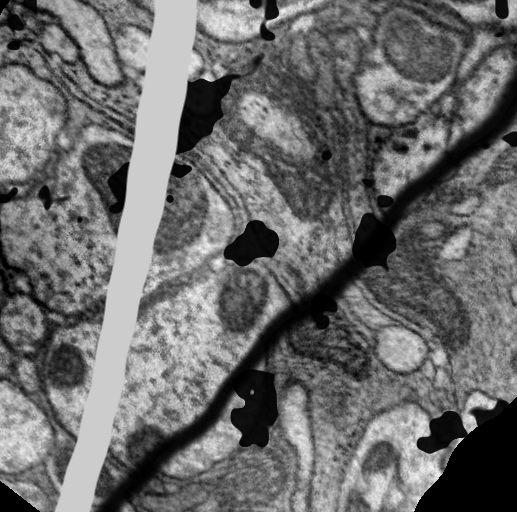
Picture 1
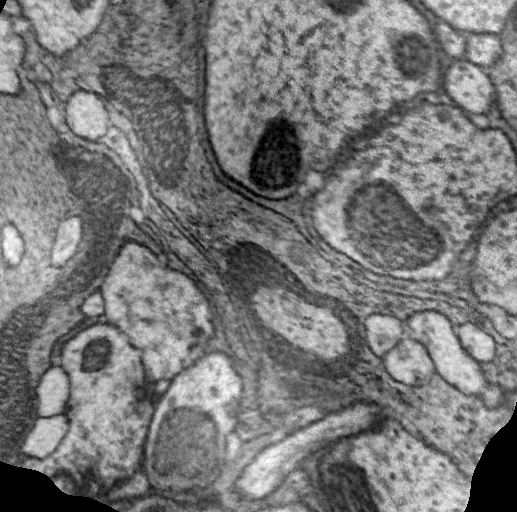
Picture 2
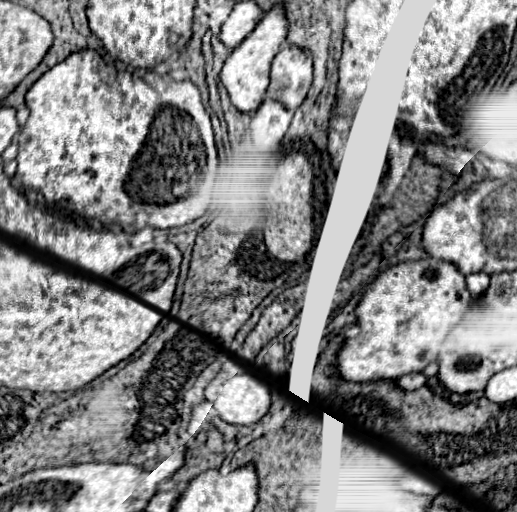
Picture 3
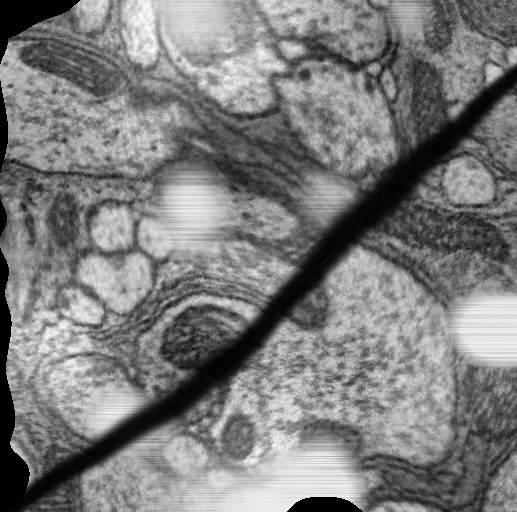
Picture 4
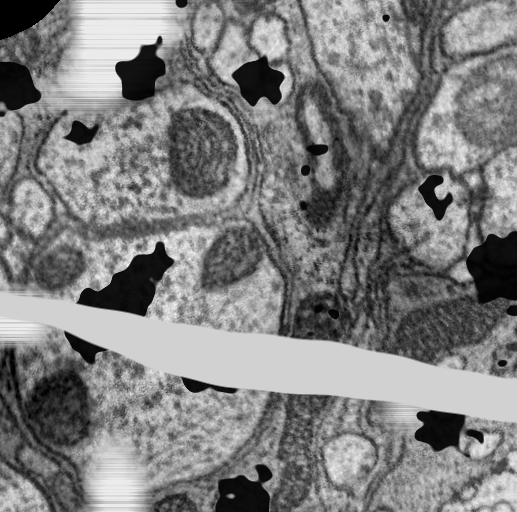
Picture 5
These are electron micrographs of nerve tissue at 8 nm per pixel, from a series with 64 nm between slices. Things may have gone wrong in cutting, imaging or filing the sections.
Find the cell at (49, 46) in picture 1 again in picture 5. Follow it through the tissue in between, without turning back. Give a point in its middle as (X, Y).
(209, 22)

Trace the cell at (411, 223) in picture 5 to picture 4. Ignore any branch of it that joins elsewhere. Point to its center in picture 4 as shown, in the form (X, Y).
(343, 117)

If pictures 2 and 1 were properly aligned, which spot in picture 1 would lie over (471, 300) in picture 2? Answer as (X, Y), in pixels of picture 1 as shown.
(61, 90)

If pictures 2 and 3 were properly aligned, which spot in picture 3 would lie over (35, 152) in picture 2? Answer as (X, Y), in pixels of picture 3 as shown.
(295, 449)

